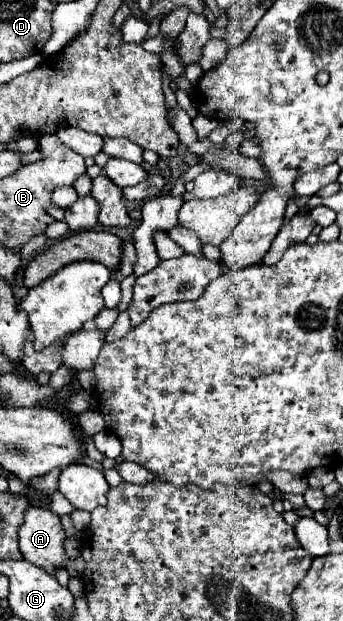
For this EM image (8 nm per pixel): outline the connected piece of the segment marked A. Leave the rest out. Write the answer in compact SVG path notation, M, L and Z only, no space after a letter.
M29 506L25 510L25 522L19 528L19 550L23 552L25 560L47 570L49 574L53 574L57 566L65 566L71 576L81 576L85 562L83 558L75 558L75 560L67 558L63 550L63 540L65 540L65 530L61 528L59 516L55 512L51 512L47 506Z

